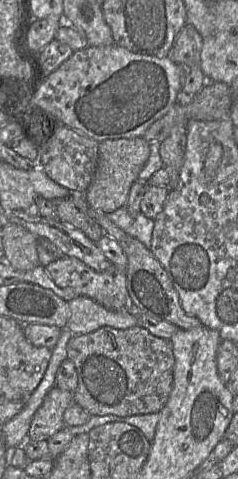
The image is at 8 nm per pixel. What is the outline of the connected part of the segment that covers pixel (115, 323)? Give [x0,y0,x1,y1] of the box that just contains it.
[66,296,138,335]

